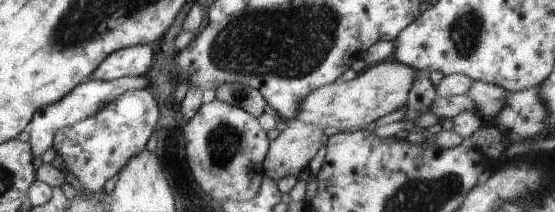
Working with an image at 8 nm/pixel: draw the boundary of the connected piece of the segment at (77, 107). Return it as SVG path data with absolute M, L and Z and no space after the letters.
M146 74L127 76L109 81L95 81L92 79L84 81L82 84L76 86L76 88L70 90L65 97L46 105L45 108L37 110L36 116L32 118L27 127L30 134L28 143L30 143L31 151L34 156L42 156L48 148L53 146L57 130L98 114L98 111L104 109L109 102L116 101L121 94L129 90L146 89L150 86L151 80Z

